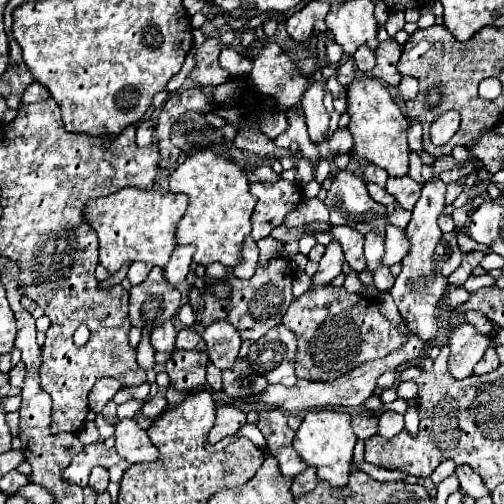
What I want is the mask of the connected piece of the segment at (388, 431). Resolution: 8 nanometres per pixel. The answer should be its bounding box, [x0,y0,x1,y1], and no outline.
[378,411,404,437]

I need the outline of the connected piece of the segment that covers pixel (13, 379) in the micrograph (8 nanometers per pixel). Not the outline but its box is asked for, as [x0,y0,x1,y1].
[8,361,26,387]

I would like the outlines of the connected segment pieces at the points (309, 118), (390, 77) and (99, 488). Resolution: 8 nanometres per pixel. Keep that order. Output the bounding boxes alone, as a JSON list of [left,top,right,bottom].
[[300,81,328,143],[372,39,402,87],[88,467,110,493]]

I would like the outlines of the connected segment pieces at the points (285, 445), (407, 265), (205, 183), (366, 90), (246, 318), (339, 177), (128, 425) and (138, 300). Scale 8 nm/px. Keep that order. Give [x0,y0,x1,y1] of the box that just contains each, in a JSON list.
[[256,409,308,477],[390,177,448,343],[170,151,256,267],[348,77,408,177],[202,257,292,341],[324,171,388,233],[116,419,158,465],[130,267,180,327]]

